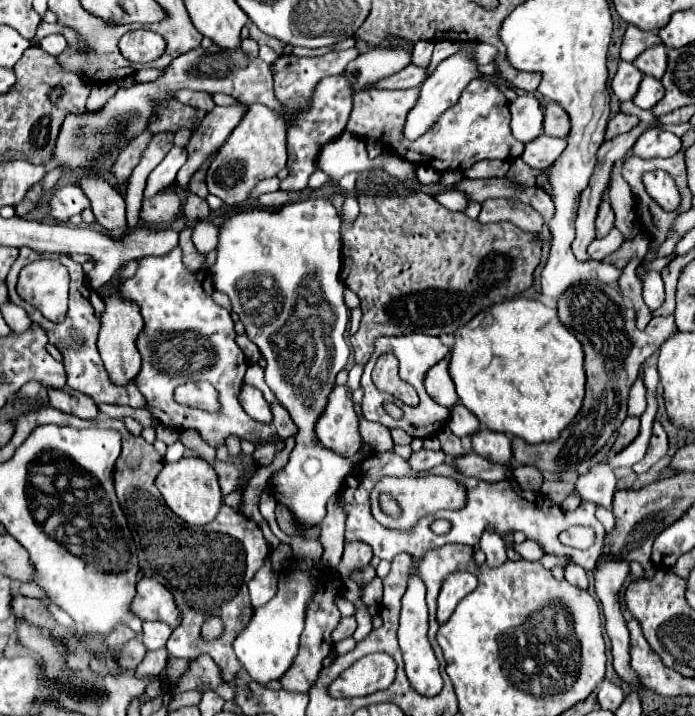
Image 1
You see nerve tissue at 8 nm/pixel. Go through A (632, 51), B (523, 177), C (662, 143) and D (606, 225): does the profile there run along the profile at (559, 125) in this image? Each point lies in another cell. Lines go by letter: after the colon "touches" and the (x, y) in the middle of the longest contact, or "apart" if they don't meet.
A: apart
B: apart
C: apart
D: apart

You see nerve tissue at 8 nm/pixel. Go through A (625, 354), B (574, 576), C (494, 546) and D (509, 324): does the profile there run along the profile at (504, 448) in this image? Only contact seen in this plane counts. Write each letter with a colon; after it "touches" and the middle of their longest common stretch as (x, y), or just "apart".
A: touches (511, 448)
B: apart
C: apart
D: touches (495, 431)

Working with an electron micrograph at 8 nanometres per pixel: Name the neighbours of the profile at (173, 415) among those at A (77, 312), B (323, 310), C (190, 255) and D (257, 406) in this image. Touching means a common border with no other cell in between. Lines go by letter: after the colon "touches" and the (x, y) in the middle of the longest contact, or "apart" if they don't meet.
A: touches (140, 392)
B: touches (211, 280)
C: touches (186, 265)
D: touches (245, 411)

